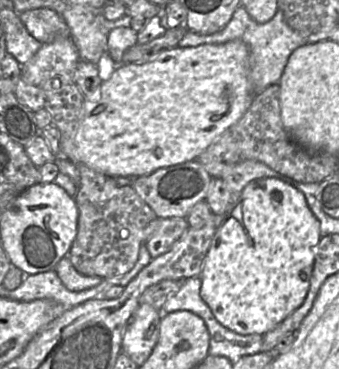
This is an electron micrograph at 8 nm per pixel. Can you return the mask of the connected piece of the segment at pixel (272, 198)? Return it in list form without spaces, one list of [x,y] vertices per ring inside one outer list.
[[[273,177],[259,178],[249,182],[239,195],[233,196],[233,203],[223,216],[225,217],[218,226],[204,258],[202,271],[199,276],[201,279],[200,296],[208,305],[216,320],[227,329],[241,335],[264,335],[301,306],[306,298],[314,266],[316,248],[321,239],[320,222],[309,208],[305,195],[300,190],[289,183]]]

